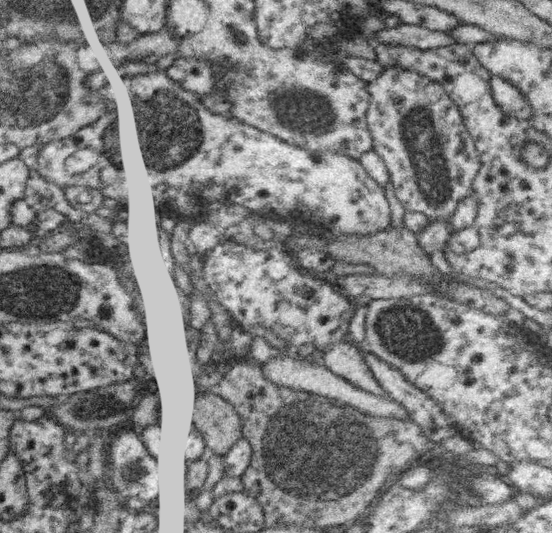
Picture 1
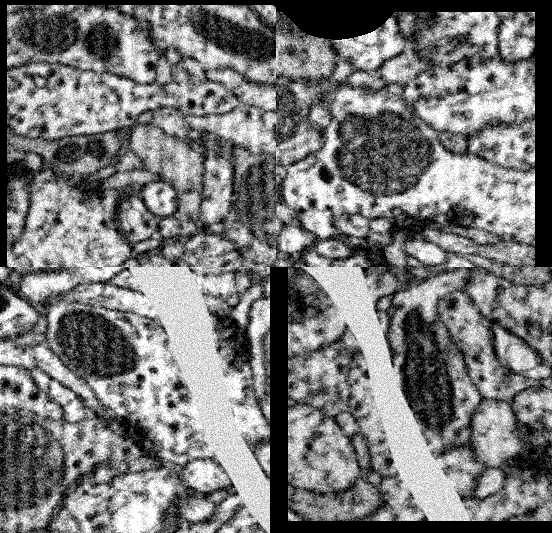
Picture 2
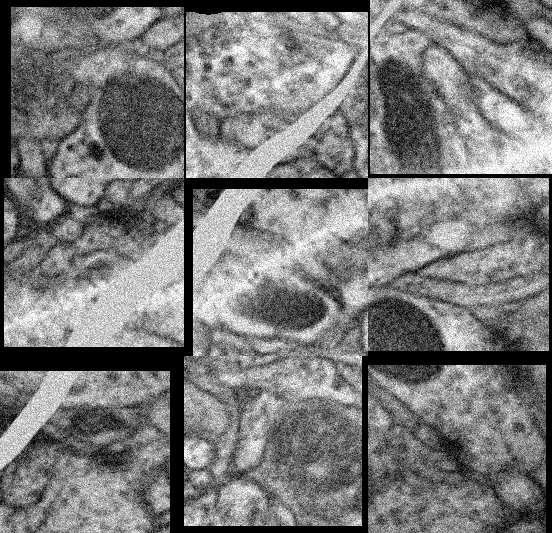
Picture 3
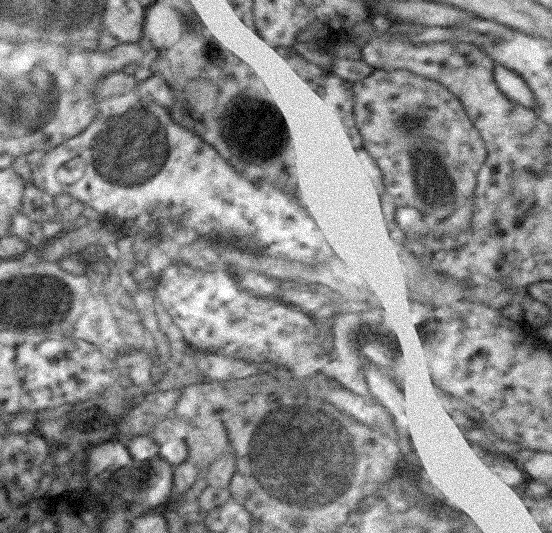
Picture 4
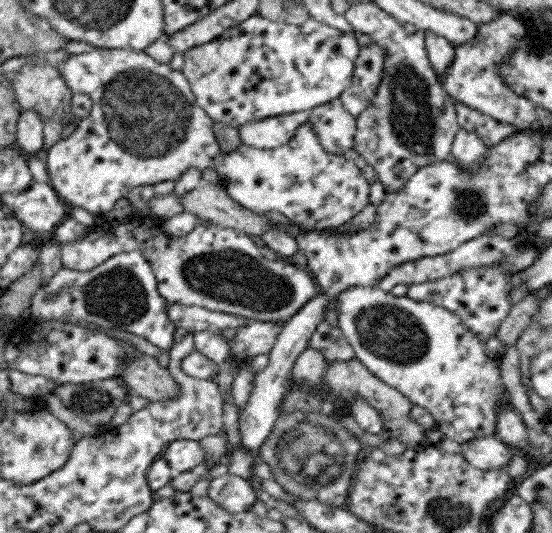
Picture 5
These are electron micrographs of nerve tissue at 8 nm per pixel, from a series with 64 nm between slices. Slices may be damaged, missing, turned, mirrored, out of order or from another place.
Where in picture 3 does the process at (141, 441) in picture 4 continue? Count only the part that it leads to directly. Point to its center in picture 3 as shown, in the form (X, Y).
(194, 453)

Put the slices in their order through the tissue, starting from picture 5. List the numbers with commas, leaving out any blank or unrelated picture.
5, 3, 2, 1, 4

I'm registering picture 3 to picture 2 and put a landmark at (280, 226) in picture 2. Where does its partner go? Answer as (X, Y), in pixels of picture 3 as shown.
(40, 193)

